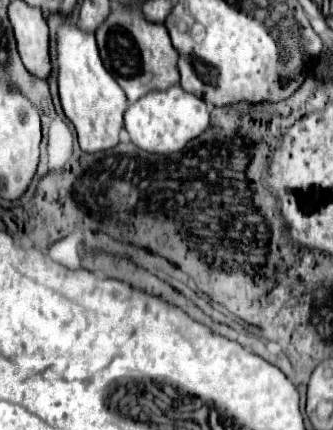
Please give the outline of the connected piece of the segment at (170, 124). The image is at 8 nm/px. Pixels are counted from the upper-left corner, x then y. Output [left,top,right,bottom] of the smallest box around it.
[124,84,210,154]

